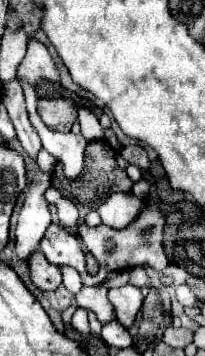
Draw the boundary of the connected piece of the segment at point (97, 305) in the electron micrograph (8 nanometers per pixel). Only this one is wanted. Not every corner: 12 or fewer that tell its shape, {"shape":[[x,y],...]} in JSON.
{"shape":[[104,285],[82,287],[76,305],[100,323],[114,319]]}

